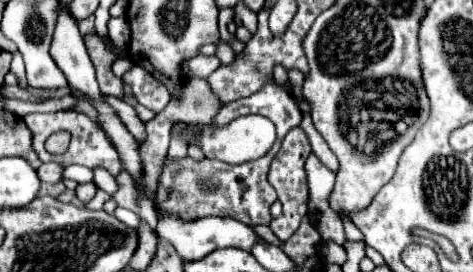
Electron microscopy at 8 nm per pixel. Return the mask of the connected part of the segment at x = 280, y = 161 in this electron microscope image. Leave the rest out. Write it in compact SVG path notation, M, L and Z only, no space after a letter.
M294 128L286 134L286 138L282 140L282 148L278 150L278 154L274 156L268 172L268 181L274 190L278 192L278 200L282 202L284 210L282 214L270 222L272 232L284 242L288 240L296 230L298 230L302 222L302 216L308 213L308 182L306 182L306 172L304 172L304 162L310 154L310 142L304 134L302 128Z

